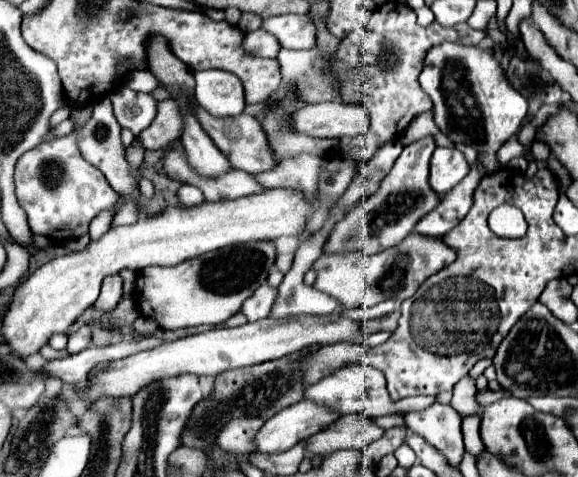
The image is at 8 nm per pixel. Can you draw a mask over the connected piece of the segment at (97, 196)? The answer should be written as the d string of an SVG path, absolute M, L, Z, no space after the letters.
M74 134L46 140L40 148L26 152L16 166L16 190L22 210L28 214L30 230L50 240L68 240L88 234L90 220L98 212L114 208L118 202L118 194L114 194L106 178L102 178L102 172L82 158Z

